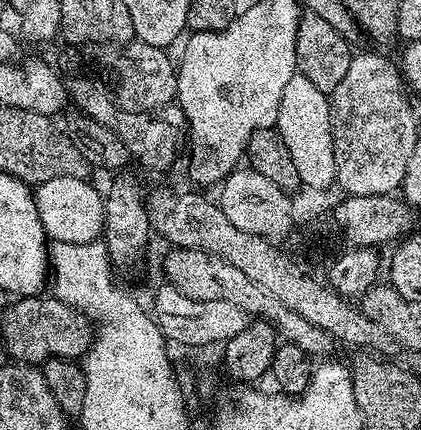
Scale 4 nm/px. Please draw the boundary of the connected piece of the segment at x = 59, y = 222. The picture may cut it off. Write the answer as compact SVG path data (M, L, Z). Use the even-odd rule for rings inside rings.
M59 176L36 187L33 199L37 205L37 215L45 229L46 239L63 244L87 244L98 241L105 232L105 200L102 191L92 186L92 181L75 176Z

